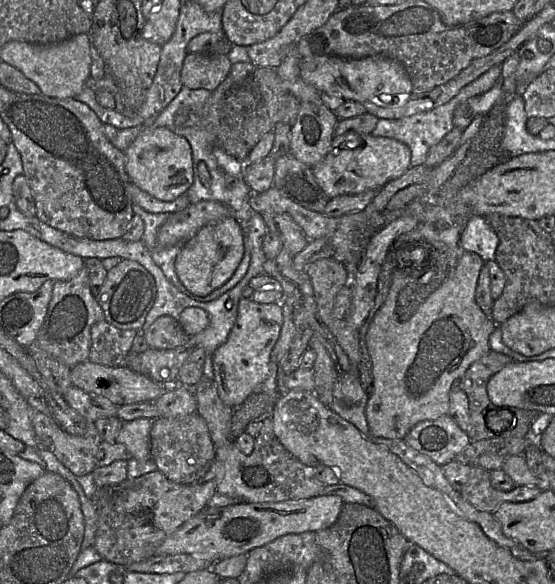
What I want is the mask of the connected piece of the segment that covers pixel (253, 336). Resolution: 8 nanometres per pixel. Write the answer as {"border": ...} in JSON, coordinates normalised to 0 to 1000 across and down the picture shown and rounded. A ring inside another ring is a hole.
{"border":[[[434,509],[423,555],[407,586],[384,608],[386,652],[404,692],[425,699],[472,661],[486,637],[488,601],[501,582],[508,557],[510,531],[505,519],[470,521],[450,509]]]}

